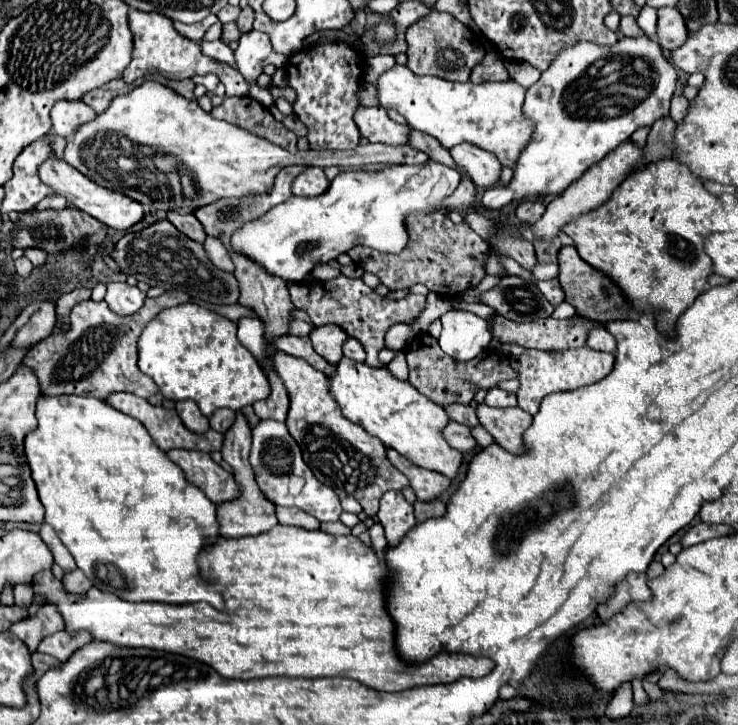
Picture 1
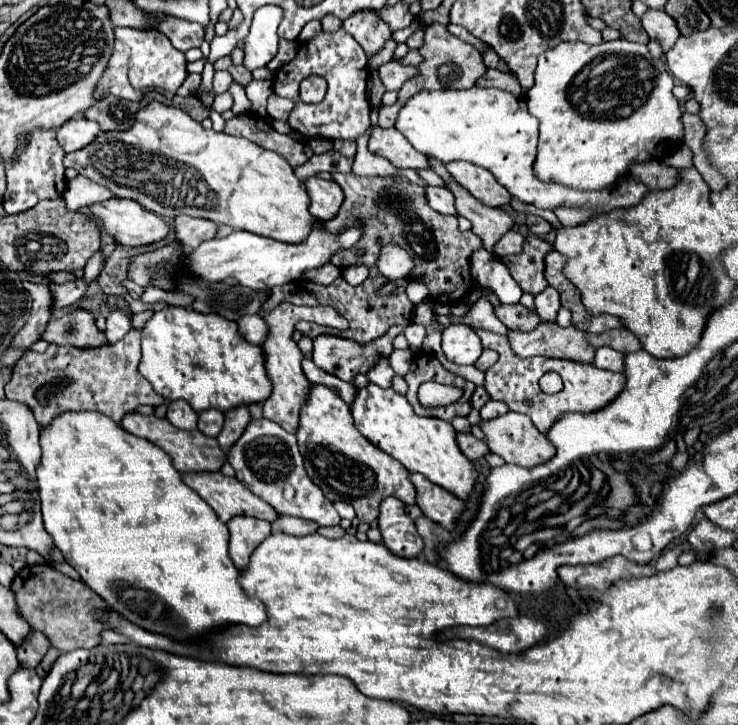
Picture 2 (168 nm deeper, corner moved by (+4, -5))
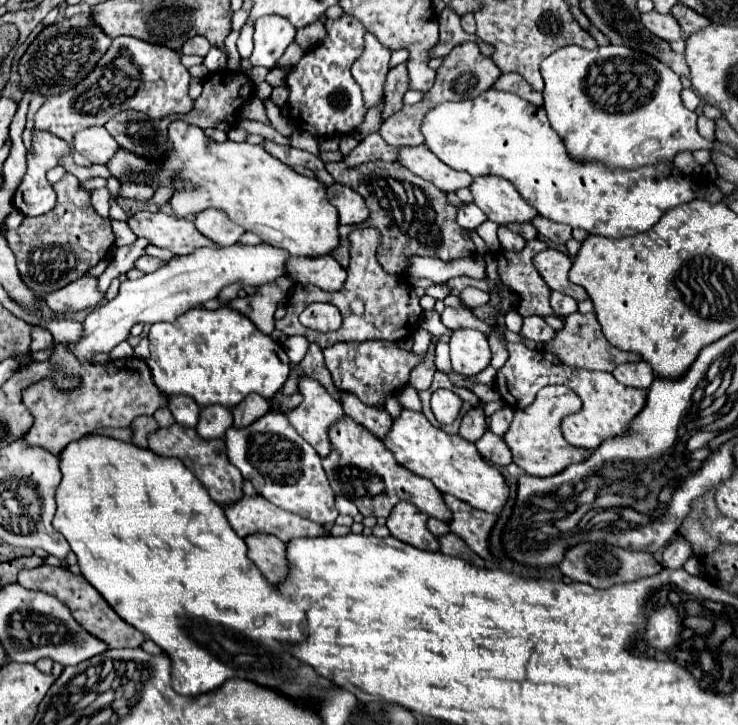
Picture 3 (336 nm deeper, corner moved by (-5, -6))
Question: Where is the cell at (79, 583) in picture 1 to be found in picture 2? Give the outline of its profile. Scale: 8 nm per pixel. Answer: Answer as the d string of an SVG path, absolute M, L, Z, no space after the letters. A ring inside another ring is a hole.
M39 630L31 632L23 640L23 644L17 646L17 656L19 656L21 666L23 668L35 668L41 662L41 658L47 654L49 646L51 646L51 642L43 632L39 632Z

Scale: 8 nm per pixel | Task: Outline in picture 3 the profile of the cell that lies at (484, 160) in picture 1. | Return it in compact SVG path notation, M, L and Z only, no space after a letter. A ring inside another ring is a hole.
M492 175L476 177L470 191L474 195L474 203L498 225L528 223L538 215L538 211L530 207L506 179Z

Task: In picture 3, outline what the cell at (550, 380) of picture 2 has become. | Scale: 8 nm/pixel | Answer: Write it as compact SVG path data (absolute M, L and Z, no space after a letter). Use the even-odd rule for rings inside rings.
M549 385L536 395L532 405L528 405L526 409L516 409L514 421L504 435L504 441L514 455L514 463L532 477L550 477L550 475L558 475L572 463L586 461L590 457L590 451L570 445L560 429L562 419L572 413L578 413L580 407L582 401L572 389L564 385Z

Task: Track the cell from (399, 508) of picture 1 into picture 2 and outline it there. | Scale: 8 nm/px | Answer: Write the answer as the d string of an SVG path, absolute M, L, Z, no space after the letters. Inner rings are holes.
M385 498L381 502L379 530L383 544L399 558L415 558L423 550L423 540L419 538L413 520L405 514L405 504L399 498Z

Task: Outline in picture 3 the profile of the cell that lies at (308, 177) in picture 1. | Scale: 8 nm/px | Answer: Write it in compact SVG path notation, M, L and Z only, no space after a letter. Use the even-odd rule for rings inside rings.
M334 183L332 187L328 187L328 199L338 209L342 225L358 225L368 219L368 207L364 199L350 187Z

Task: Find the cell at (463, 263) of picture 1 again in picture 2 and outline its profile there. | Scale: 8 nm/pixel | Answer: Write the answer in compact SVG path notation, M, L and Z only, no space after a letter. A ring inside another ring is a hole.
M335 174L333 180L341 186L345 202L341 204L337 216L329 220L329 230L341 230L347 222L359 222L359 216L369 220L371 226L359 244L351 250L341 250L331 262L341 270L347 266L367 266L375 268L379 252L385 244L399 244L413 260L411 278L423 282L429 288L429 298L441 304L453 304L467 296L471 288L471 266L469 258L475 250L483 248L483 242L473 232L459 232L457 218L439 214L427 206L423 190L411 184L407 178L391 176L355 176L355 174ZM409 244L409 246L407 246ZM363 250L363 254L359 254Z

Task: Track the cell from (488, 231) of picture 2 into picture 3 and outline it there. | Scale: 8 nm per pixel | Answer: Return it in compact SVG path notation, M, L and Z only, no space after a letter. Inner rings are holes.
M520 223L520 225L508 225L510 231L516 231L518 235L522 235L526 241L530 239L538 239L538 231L530 225L530 223Z

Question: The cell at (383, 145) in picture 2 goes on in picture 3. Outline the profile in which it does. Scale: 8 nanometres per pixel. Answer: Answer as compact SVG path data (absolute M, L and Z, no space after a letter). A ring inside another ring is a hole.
M426 145L420 147L402 147L400 149L400 163L408 167L414 175L434 183L438 189L446 193L454 193L462 187L470 187L474 177L468 173L448 169Z

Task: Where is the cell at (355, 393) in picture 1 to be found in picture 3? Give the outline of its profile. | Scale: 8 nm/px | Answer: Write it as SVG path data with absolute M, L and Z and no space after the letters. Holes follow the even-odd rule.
M404 409L398 419L394 419L390 433L384 439L384 445L394 453L396 461L408 471L430 479L442 493L454 495L456 499L472 505L474 509L500 515L508 503L510 489L500 475L500 471L486 463L474 443L468 443L460 435L448 435L442 429L436 429L422 413Z

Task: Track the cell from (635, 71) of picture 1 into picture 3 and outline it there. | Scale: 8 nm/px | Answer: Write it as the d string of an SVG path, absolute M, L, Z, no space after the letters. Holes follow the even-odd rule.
M568 45L546 57L540 71L544 79L544 109L552 129L560 133L572 157L600 159L608 167L636 169L674 159L678 151L710 149L710 143L696 131L696 113L682 105L680 77L650 55L616 45L598 47L594 51Z

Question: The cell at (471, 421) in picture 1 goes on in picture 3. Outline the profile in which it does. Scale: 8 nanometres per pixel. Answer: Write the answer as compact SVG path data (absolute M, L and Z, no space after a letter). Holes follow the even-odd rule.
M480 405L462 417L458 435L468 439L470 443L476 443L480 439L480 435L484 435L484 433L486 433L486 415L484 415L484 407Z

